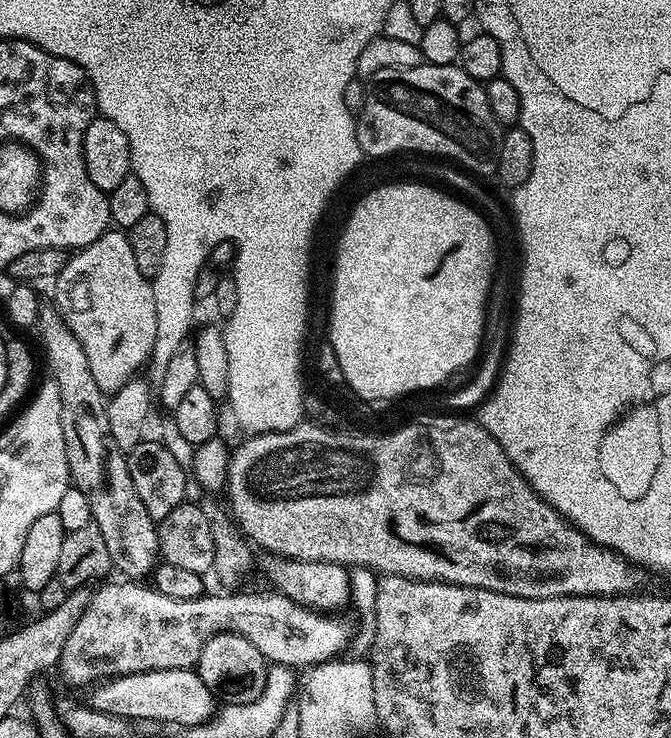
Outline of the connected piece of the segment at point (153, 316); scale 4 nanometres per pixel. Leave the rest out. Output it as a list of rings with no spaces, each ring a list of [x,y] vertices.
[[[109,230],[86,247],[73,251],[66,266],[54,278],[56,299],[54,304],[73,331],[74,337],[82,344],[90,362],[94,381],[105,394],[117,392],[126,382],[137,375],[140,367],[147,365],[152,358],[155,338],[158,334],[158,314],[154,308],[154,290],[149,277],[138,270],[134,250],[130,250],[127,231]]]

